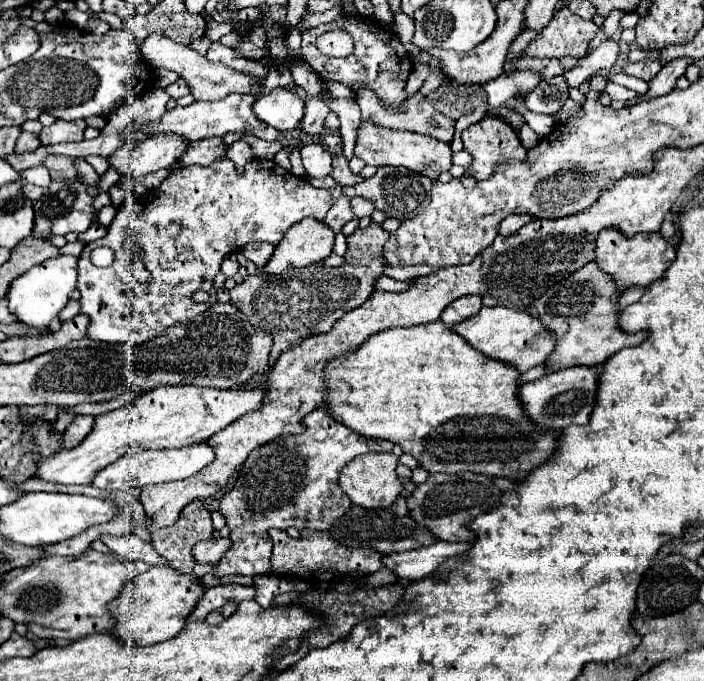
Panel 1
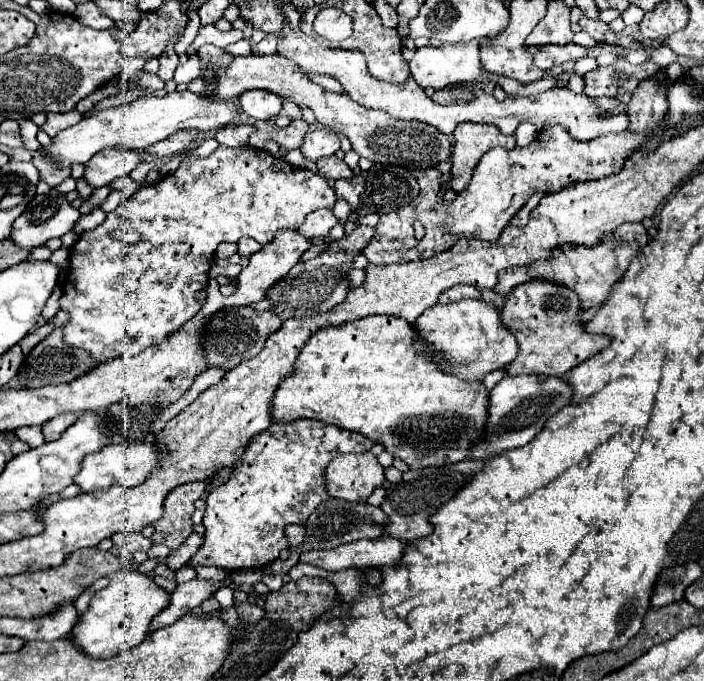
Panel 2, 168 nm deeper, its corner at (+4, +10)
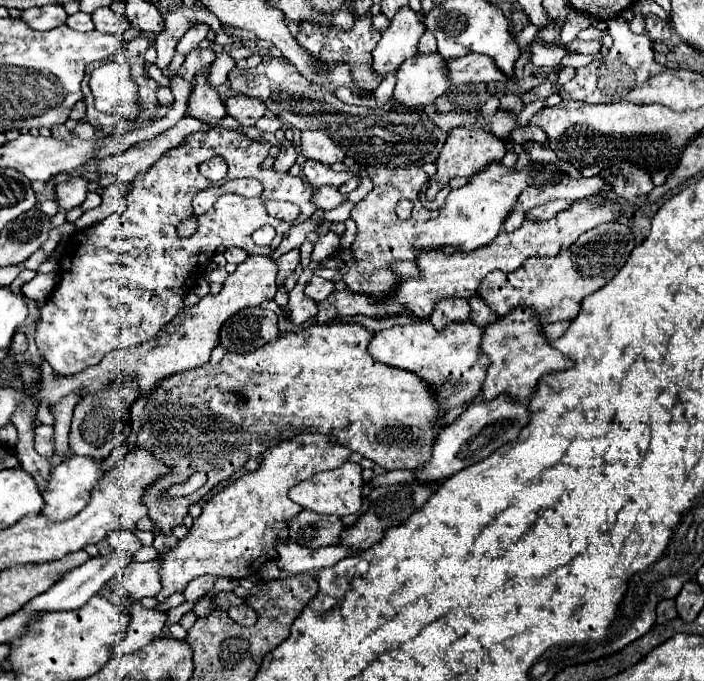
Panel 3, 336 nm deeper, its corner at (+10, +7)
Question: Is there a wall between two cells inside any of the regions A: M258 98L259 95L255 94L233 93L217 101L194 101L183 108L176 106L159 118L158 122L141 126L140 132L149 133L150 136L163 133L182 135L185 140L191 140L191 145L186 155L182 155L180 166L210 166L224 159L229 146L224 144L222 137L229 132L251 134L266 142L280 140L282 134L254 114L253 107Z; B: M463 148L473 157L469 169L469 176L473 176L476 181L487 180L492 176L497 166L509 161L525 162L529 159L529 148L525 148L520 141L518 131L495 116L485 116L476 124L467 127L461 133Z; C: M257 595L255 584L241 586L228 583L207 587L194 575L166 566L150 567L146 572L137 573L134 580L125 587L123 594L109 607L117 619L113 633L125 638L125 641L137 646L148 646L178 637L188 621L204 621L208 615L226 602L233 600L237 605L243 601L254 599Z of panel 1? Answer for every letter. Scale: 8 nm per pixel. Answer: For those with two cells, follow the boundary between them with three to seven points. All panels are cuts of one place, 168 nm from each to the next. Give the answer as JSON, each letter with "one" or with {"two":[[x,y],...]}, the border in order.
{"A":{"two":[[221,137],[204,137],[191,142]]},"B":"one","C":{"two":[[208,587],[189,616],[189,620]]}}

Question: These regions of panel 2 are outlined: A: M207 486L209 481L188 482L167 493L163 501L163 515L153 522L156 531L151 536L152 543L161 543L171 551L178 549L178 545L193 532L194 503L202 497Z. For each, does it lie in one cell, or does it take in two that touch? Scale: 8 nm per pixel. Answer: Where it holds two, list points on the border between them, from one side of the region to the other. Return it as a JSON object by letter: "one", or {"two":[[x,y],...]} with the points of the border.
{"A":"one"}

